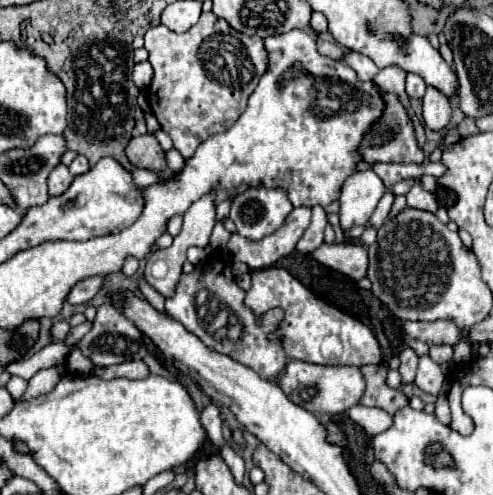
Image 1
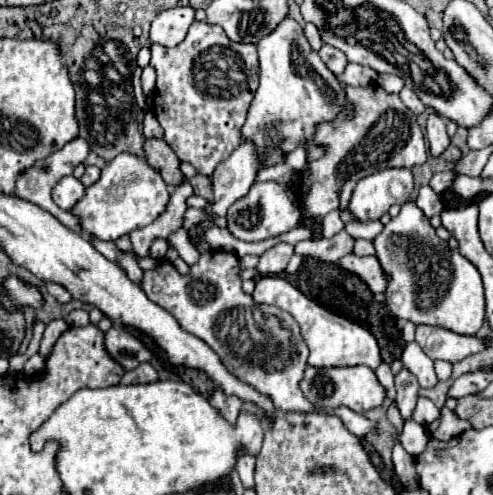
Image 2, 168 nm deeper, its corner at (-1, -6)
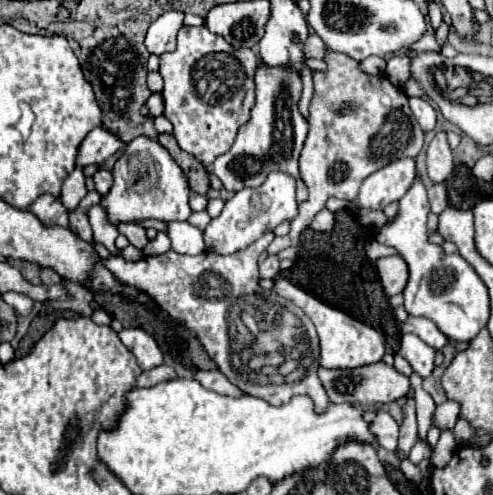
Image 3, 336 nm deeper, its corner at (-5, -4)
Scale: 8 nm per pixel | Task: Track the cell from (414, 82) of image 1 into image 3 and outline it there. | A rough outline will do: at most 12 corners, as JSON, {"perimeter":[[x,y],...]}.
{"perimeter":[[410,97],[410,109],[424,133],[436,129],[428,101]]}

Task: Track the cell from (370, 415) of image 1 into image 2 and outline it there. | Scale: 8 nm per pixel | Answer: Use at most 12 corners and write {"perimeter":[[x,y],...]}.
{"perimeter":[[406,419],[394,439],[412,457],[424,451],[430,433]]}

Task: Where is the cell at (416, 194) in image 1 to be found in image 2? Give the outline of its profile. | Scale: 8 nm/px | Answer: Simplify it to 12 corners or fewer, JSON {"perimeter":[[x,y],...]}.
{"perimeter":[[430,185],[418,191],[416,205],[426,217],[442,213],[440,197]]}

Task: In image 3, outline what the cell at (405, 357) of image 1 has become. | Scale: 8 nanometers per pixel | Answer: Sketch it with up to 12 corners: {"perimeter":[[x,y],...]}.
{"perimeter":[[410,395],[404,407],[396,457],[406,459],[416,437],[416,409]]}

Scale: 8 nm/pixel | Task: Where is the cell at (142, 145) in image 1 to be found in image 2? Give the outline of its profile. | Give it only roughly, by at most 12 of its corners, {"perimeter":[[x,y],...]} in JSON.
{"perimeter":[[146,139],[144,157],[168,185],[184,175],[166,141]]}

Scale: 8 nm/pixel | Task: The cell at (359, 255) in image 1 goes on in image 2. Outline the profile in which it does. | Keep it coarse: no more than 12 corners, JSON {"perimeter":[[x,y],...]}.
{"perimeter":[[348,253],[338,265],[358,275],[372,293],[384,293],[386,277],[376,257]]}

